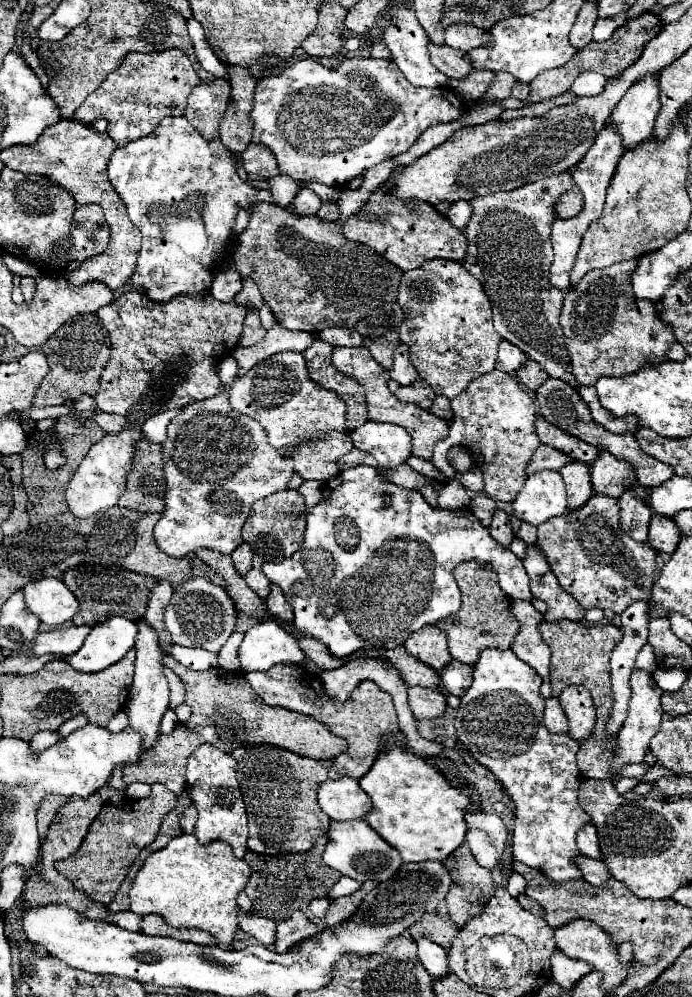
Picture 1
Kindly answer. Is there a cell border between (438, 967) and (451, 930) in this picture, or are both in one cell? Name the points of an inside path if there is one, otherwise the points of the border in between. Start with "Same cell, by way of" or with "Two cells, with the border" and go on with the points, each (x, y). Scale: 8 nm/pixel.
Two cells, with the border (416, 942), (419, 939), (426, 937), (426, 940), (434, 941), (435, 943), (437, 943), (437, 945), (441, 945), (443, 949), (447, 950)

